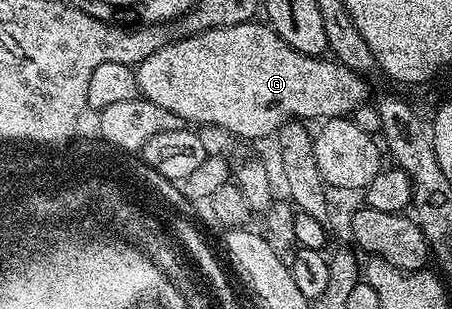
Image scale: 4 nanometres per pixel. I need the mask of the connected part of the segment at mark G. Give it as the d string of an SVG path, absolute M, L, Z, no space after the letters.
M252 20L241 24L233 24L232 26L214 26L211 30L202 30L200 34L176 37L167 45L162 46L157 52L153 52L153 56L149 56L144 62L139 63L135 70L135 85L138 93L153 104L161 104L161 108L169 108L169 112L173 112L178 118L183 119L184 123L195 124L191 122L197 122L196 124L200 127L216 125L217 128L227 129L229 133L239 140L252 140L261 136L268 136L269 133L278 131L280 126L283 126L284 123L291 119L308 120L307 118L319 118L318 120L326 120L329 118L346 118L353 115L359 106L368 101L368 79L364 75L343 66L330 57L302 54L293 48L289 48L289 44L285 44L285 40L281 40L281 36L277 36L277 32L272 30L270 25L260 22L259 20Z

